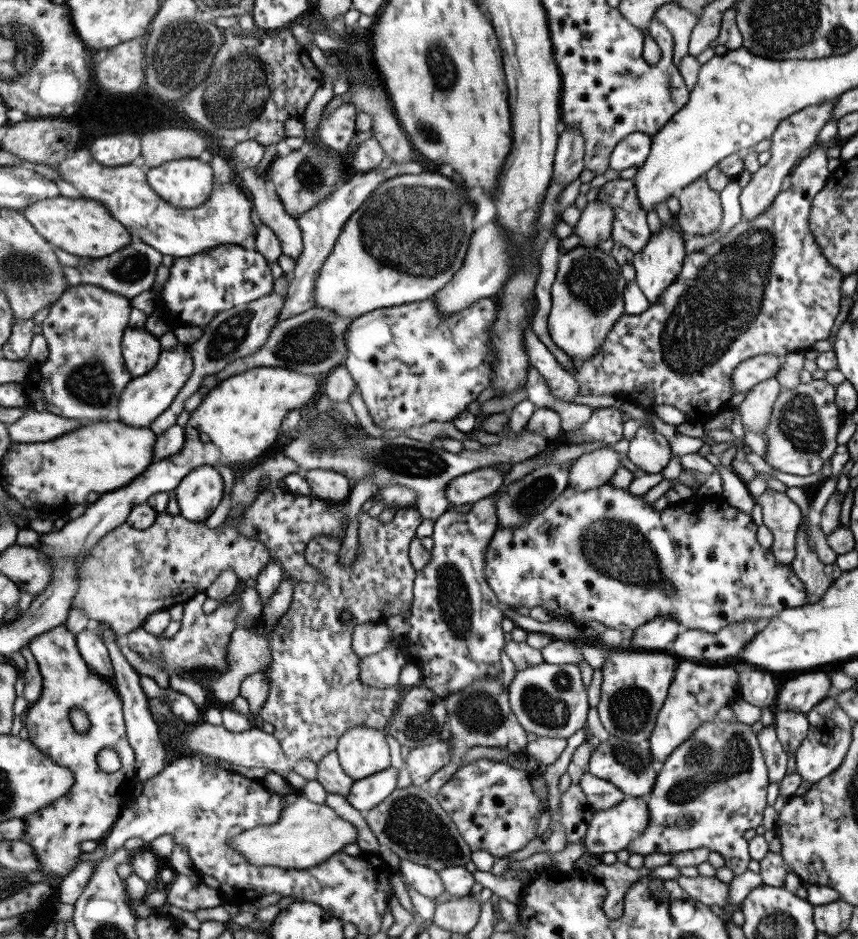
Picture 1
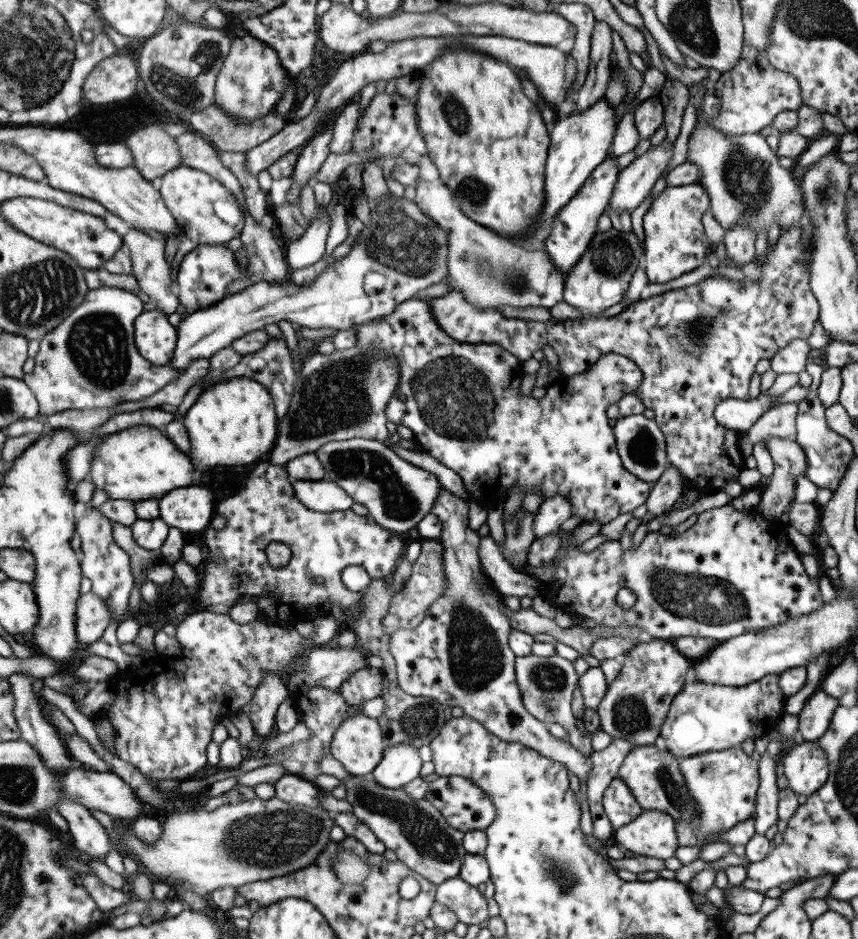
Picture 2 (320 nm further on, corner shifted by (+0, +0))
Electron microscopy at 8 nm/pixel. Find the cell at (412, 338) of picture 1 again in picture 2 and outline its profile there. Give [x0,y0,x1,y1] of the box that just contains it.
[353,299,650,524]

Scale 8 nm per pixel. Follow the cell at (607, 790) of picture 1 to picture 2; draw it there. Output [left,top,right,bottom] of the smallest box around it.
[601,777,642,831]

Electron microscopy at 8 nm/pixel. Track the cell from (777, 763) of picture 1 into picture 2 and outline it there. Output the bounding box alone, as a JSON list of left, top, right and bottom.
[753,752,780,834]

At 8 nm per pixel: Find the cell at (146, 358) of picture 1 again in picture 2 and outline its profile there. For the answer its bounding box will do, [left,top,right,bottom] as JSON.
[136,306,179,366]

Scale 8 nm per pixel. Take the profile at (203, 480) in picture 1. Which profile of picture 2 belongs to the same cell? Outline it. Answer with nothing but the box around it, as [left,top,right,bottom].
[159,488,218,533]

